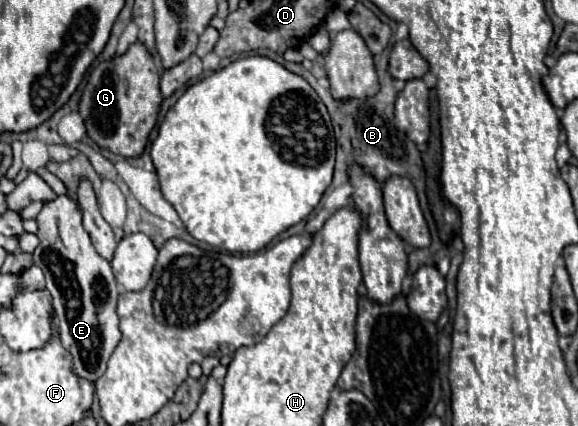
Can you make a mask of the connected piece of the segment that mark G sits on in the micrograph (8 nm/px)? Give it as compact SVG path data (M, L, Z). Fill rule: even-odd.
M135 41L123 55L95 61L89 67L89 79L79 99L79 115L89 139L93 139L101 149L121 157L137 157L143 153L163 101L159 91L159 67L155 63L157 61L147 47Z

